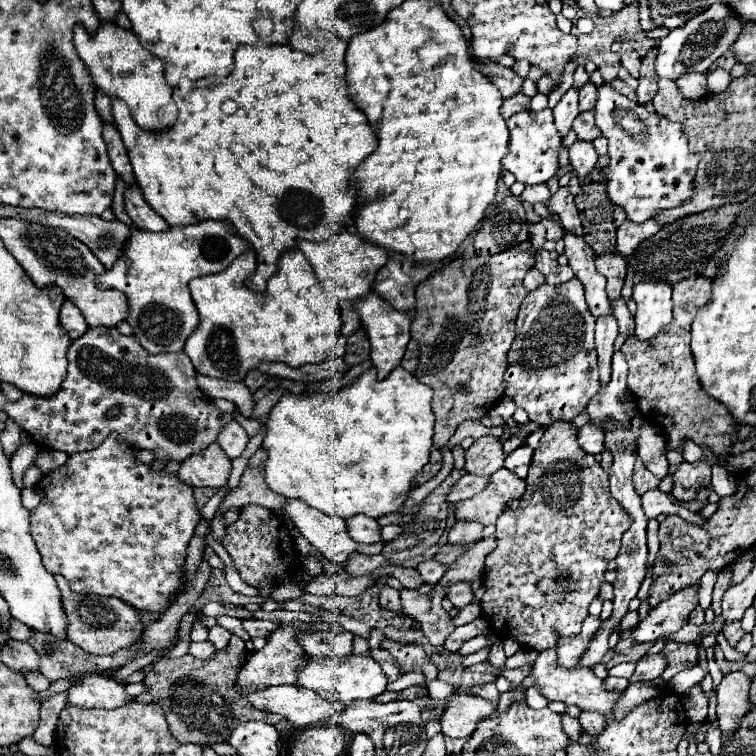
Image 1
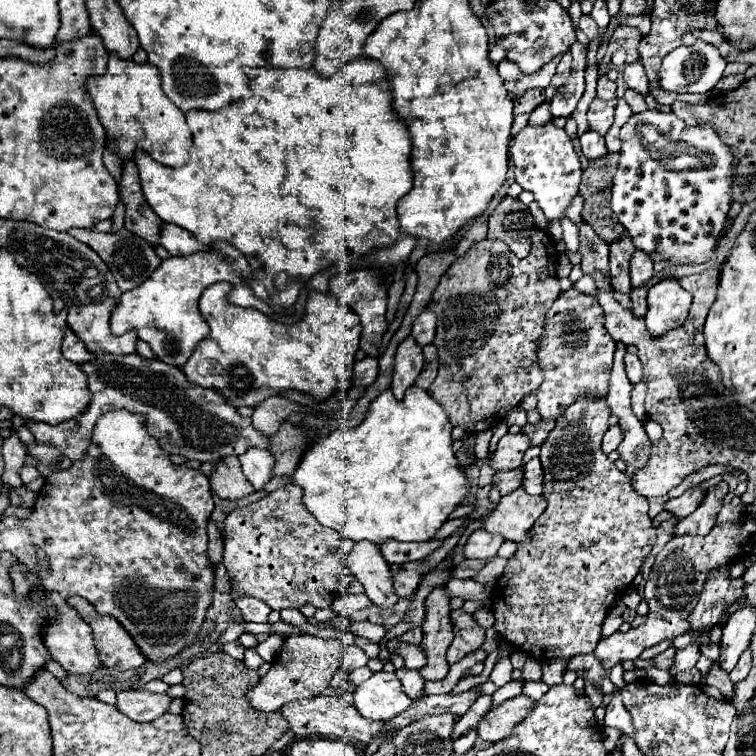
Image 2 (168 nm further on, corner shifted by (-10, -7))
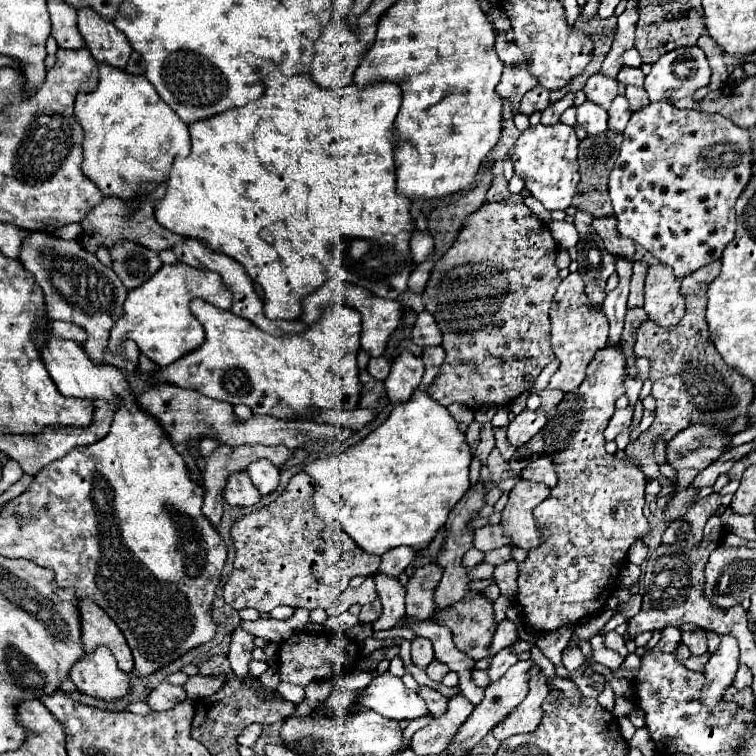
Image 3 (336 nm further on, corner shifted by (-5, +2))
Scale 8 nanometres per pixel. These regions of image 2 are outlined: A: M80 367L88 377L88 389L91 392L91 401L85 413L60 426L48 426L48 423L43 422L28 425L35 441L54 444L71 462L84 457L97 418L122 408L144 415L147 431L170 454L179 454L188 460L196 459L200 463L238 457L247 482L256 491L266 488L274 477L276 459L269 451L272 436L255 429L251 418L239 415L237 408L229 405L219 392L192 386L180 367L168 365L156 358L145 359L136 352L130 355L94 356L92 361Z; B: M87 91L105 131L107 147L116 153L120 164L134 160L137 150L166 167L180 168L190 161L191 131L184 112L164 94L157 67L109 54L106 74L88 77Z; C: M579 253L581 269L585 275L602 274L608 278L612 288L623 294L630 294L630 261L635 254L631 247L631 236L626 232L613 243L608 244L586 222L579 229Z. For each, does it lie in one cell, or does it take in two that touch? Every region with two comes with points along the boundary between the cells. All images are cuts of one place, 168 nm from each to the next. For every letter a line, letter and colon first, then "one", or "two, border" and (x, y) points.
A: two, border (268, 451), (251, 446), (241, 455), (237, 456)
B: one
C: two, border (609, 244), (608, 261), (609, 278)

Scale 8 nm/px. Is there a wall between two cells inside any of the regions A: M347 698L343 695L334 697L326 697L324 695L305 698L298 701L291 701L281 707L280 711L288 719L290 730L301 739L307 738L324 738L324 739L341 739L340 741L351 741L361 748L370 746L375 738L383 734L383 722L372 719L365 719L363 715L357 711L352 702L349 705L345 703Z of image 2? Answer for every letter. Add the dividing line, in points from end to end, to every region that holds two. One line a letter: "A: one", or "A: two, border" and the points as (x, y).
A: one

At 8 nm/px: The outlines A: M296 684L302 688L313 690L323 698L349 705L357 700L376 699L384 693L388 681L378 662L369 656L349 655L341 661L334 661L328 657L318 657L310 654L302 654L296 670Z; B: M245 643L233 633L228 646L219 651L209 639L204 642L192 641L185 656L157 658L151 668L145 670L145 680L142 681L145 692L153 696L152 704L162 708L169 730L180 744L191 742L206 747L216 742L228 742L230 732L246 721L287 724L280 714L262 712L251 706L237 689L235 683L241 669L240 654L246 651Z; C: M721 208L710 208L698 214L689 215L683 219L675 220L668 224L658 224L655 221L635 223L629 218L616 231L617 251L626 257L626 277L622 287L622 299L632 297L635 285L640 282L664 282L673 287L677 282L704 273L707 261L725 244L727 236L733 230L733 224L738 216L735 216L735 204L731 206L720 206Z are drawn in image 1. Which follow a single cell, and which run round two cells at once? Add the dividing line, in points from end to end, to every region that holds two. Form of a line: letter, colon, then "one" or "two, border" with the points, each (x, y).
A: one
B: two, border (217, 651), (211, 659), (199, 659), (188, 654)
C: two, border (661, 225), (653, 235), (643, 239), (629, 255), (625, 256)

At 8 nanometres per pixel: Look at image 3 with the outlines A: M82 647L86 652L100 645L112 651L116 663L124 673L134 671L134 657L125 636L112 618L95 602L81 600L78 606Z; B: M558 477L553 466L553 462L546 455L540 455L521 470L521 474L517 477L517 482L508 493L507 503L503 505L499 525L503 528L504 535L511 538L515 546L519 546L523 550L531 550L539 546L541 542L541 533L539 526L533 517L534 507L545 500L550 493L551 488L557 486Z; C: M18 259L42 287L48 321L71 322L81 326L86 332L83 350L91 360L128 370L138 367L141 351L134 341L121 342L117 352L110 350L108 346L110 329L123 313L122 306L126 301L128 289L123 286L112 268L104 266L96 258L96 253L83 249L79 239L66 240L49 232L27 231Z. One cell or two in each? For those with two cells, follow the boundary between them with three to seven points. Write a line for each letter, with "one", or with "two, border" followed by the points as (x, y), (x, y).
A: one
B: two, border (518, 476), (541, 482), (550, 488)
C: one

